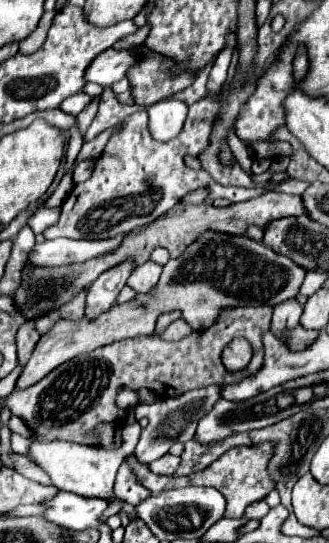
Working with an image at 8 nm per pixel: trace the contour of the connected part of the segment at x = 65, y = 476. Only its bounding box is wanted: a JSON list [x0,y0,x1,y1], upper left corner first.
[30,424,140,500]

